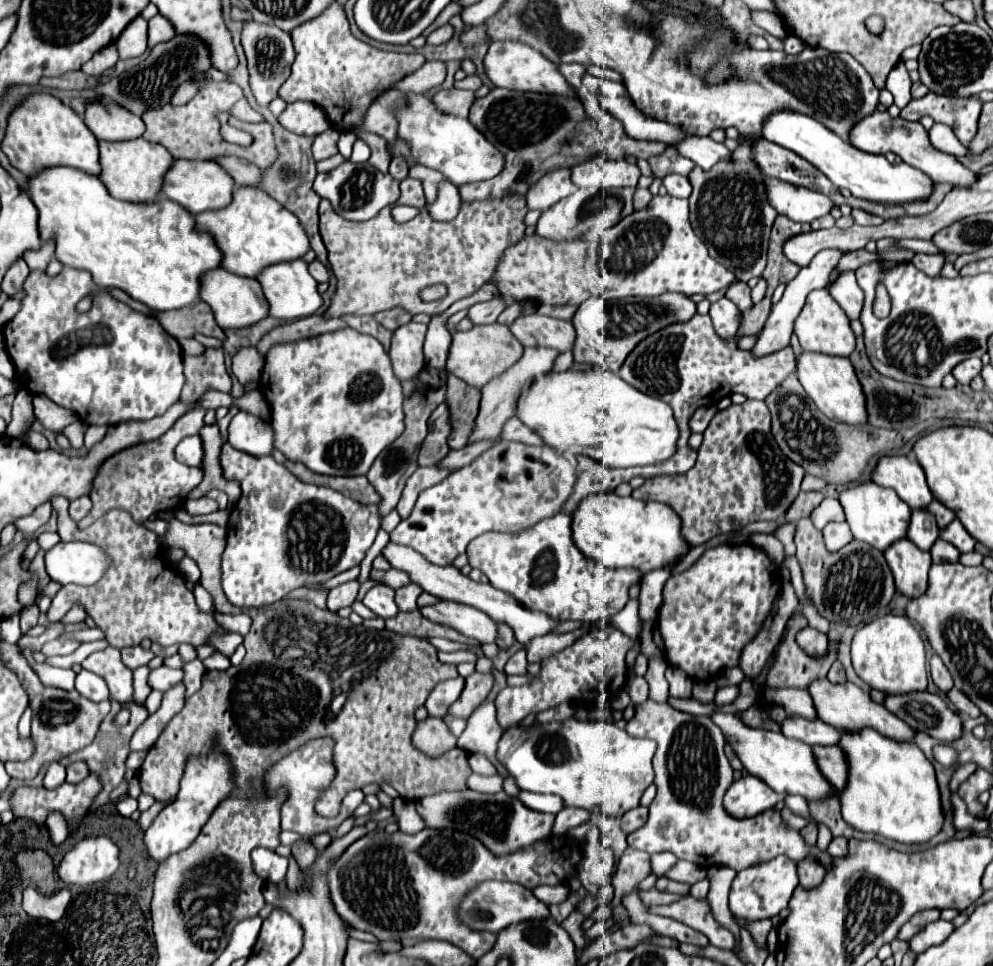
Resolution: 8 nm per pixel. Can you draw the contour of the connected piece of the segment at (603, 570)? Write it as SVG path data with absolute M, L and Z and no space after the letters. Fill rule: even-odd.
M559 513L517 535L495 531L479 535L467 547L469 567L485 573L495 589L509 593L523 607L541 611L551 619L583 623L607 619L625 607L629 587L641 581L641 573L633 567L613 571L585 557L571 539L569 523L571 517Z

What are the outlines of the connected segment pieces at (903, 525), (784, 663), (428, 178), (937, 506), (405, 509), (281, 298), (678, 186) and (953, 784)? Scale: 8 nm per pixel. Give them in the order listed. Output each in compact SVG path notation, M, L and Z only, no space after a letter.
M873 481L855 483L839 493L839 503L845 511L845 521L857 541L865 541L871 547L885 551L891 543L899 541L907 533L911 509L905 501L899 499L899 495L893 489L885 489Z
M797 615L789 621L789 633L785 641L779 645L777 659L767 675L765 687L797 687L807 689L807 685L815 679L823 679L837 659L837 641L831 641L827 657L809 657L795 641L795 633L799 629L807 627L807 619L803 615Z
M419 163L413 165L413 167L409 169L409 177L419 179L419 181L423 183L423 189L425 189L427 199L431 199L431 197L435 195L435 191L437 191L437 183L443 181L443 175L441 175L439 171L429 169L429 167L425 167L425 165L419 165Z
M939 501L929 503L929 511L935 515L939 529L945 529L945 525L949 525L949 523L955 519L953 511L949 511L949 509L947 509L943 503L939 503Z
M419 467L405 483L405 489L403 489L403 495L397 503L397 513L401 517L407 517L419 497L419 493L423 489L429 489L433 487L435 483L439 483L441 479L445 479L445 475L449 475L449 471L445 469L439 469L439 467Z
M295 259L293 263L275 263L273 267L265 267L265 271L257 275L257 281L263 287L263 295L269 303L271 317L277 317L277 319L307 317L313 311L317 311L323 303L321 295L317 293L317 281L309 275L307 263L301 259Z
M671 173L663 179L663 185L667 189L667 193L671 197L683 197L687 199L691 195L691 183L685 175L677 175L677 173Z
M963 763L963 765L959 765L959 767L955 769L955 773L951 775L951 781L949 781L951 793L955 793L955 791L959 789L959 785L961 785L963 781L967 781L975 771L977 771L977 765L975 765L975 763Z

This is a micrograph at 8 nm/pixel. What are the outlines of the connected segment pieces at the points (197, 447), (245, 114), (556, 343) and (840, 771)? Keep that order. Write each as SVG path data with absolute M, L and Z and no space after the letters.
M199 435L185 437L185 439L177 445L175 455L177 455L177 461L179 461L179 463L191 465L191 467L199 467L199 465L201 465L201 459L203 459L203 445L201 445Z
M245 99L237 101L237 103L229 109L229 113L225 111L225 113L221 113L221 115L217 115L217 117L219 117L219 121L223 121L223 119L229 119L229 115L233 115L233 117L237 117L237 119L241 119L241 121L253 121L253 123L255 123L255 121L263 121L263 117L261 117L255 109L251 109Z
M539 313L519 317L511 325L511 331L523 347L551 347L559 353L571 351L575 341L575 329L571 321L553 319Z
M817 745L813 747L813 755L817 755L817 767L821 767L821 773L833 783L833 787L841 789L847 783L847 759L839 747L825 747Z

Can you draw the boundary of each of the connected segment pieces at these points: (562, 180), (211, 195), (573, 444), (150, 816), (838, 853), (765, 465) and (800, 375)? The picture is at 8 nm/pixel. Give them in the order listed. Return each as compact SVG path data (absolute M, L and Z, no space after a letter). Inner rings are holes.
M563 167L557 171L549 171L549 175L545 175L545 179L539 179L533 187L529 187L529 195L525 195L527 207L545 211L551 205L555 205L557 201L569 197L573 191L589 189L589 187L575 187L571 183L569 175L571 175L571 171L563 169Z
M173 159L173 167L165 173L165 187L161 187L161 195L185 207L191 215L221 209L231 203L231 191L235 181L213 161L209 163L189 163L187 159Z
M601 367L541 375L517 401L515 417L533 429L545 445L563 453L599 459L607 467L661 463L675 453L679 437L673 409L665 401L637 391L621 379L618 371L611 373Z
M155 801L151 809L147 809L145 813L141 813L141 817L139 817L139 821L137 821L139 829L141 829L141 831L147 831L147 829L149 829L149 825L153 823L153 819L157 817L157 815L165 807L165 805L167 805L167 803L161 803L161 801Z
M845 837L833 839L827 851L829 851L829 855L833 855L833 857L845 857L845 855L847 855L847 839L845 839Z
M745 401L743 405L731 405L725 411L717 411L709 427L703 433L703 443L697 451L697 463L681 475L657 475L647 479L639 489L633 489L635 499L659 501L669 505L681 517L681 535L691 545L703 545L717 533L735 533L753 521L771 521L785 515L787 507L801 491L803 467L793 463L775 443L771 435L771 417L763 401Z
M801 351L795 355L797 359L797 379L801 381L807 395L813 399L813 403L819 407L821 413L825 413L829 419L839 423L865 423L867 411L865 411L865 395L861 391L861 383L857 381L855 369L847 357L833 357L833 355L821 355L813 351Z

